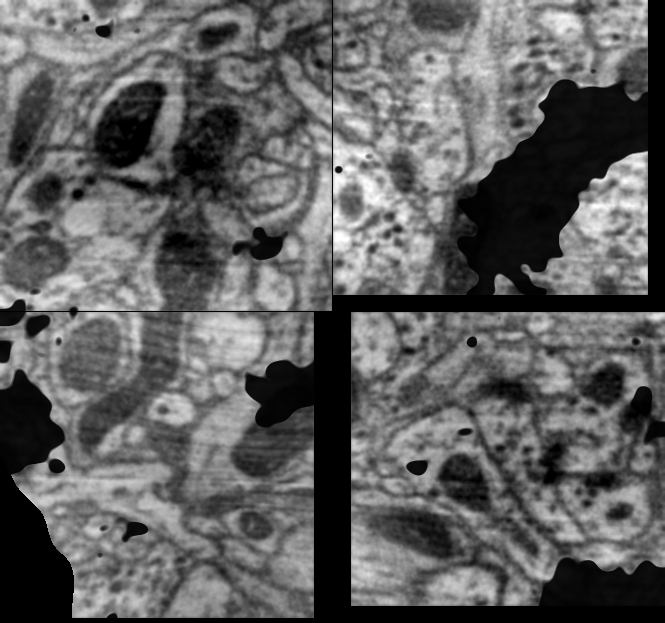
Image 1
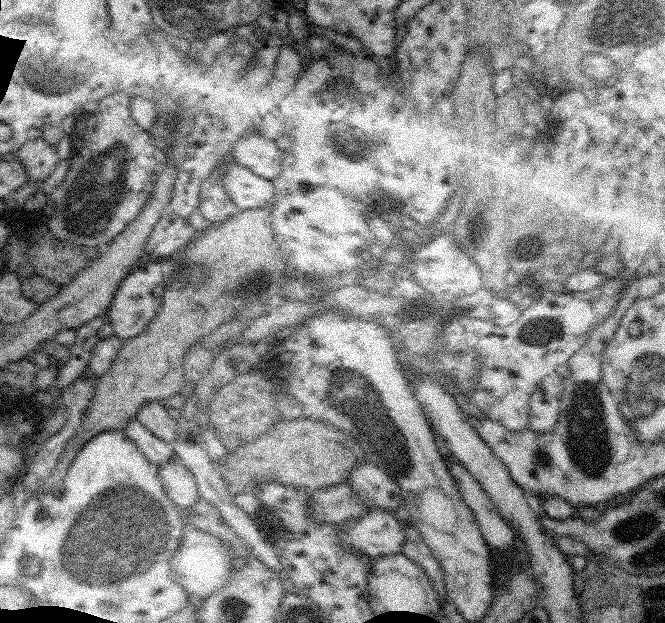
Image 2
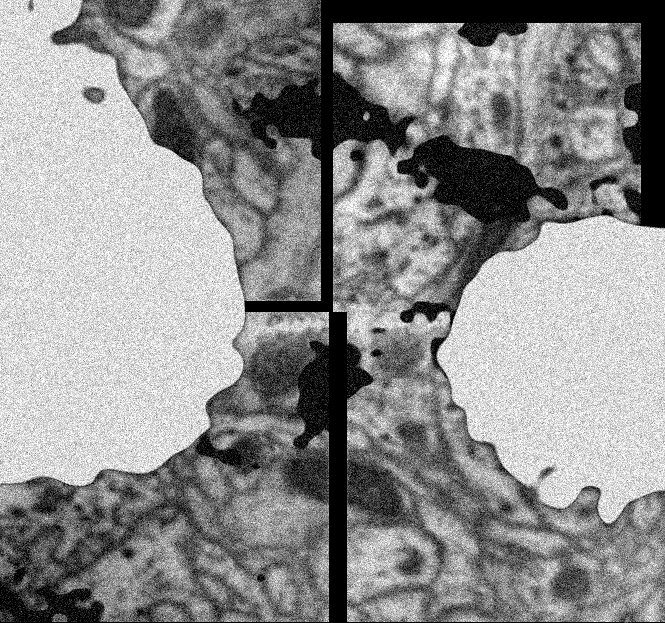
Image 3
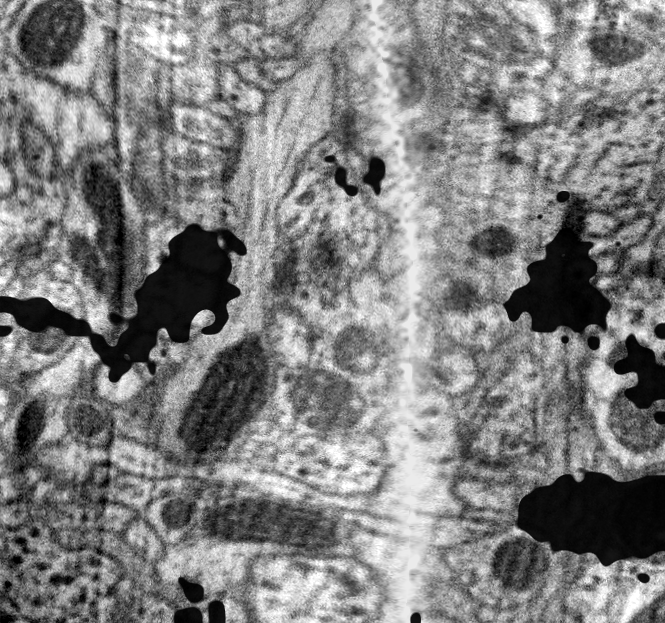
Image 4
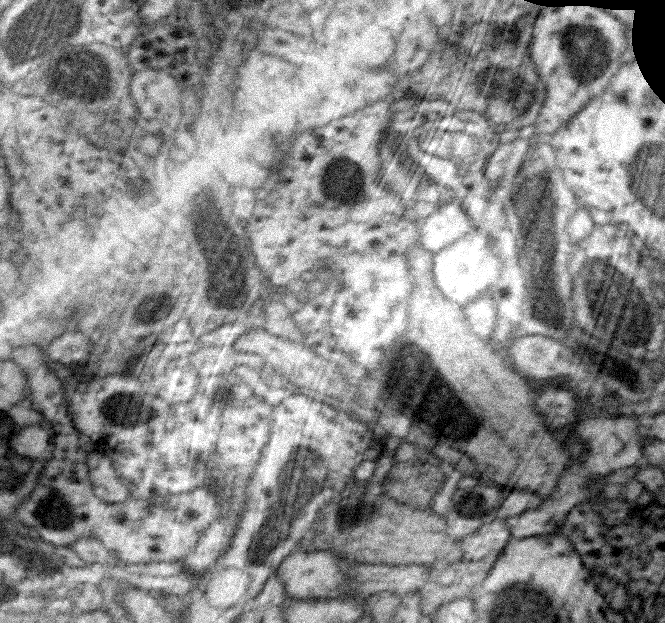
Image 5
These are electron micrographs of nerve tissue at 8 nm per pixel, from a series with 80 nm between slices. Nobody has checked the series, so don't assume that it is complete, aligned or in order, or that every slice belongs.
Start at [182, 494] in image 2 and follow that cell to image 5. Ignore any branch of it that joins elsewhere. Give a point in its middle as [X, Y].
[486, 540]

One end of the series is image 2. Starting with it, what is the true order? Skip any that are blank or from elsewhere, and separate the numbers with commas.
2, 5, 1, 3, 4

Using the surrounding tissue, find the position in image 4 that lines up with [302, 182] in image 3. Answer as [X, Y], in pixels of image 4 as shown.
[246, 234]

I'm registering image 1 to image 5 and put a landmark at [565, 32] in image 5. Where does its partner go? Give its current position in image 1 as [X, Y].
[146, 94]

